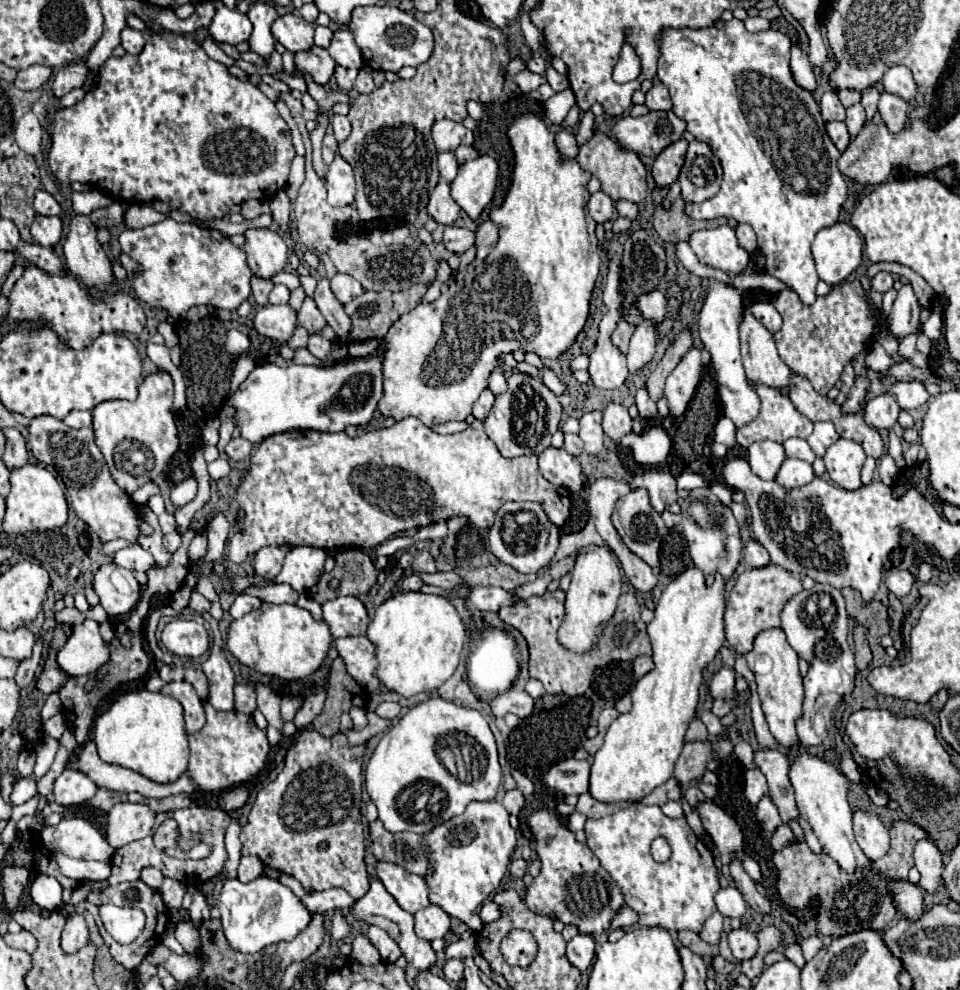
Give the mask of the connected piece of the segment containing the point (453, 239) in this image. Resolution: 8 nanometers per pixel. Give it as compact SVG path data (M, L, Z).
M447 226L443 232L443 244L449 252L453 254L463 254L467 248L475 244L475 236L471 230L457 228L457 226Z

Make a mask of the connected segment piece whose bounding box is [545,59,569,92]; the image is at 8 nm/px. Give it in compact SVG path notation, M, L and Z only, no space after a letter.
M549 59L549 66L547 66L547 74L545 74L545 78L547 78L547 82L549 82L549 86L555 90L555 92L563 92L565 88L569 88L569 80L567 80L567 76L561 76L555 68L551 65L551 59Z

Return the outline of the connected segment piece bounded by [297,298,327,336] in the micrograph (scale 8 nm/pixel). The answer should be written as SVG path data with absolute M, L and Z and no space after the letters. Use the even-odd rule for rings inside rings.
M305 298L301 310L297 312L297 318L299 318L299 324L313 336L313 334L319 334L319 330L323 330L327 324L325 324L325 318L321 316L319 308L315 306L315 302L311 298Z

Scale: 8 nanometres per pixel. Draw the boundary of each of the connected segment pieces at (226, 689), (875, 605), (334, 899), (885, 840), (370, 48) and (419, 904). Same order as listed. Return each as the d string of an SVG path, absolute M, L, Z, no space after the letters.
M203 612L203 618L209 622L209 626L213 628L213 652L209 654L209 658L201 664L207 680L209 680L209 704L215 710L223 710L229 712L235 708L235 698L233 698L233 686L235 686L235 674L231 670L231 664L223 652L223 636L219 632L217 620L209 614Z
M843 590L843 596L847 600L847 612L849 616L855 616L855 620L869 628L869 644L873 650L873 666L887 664L885 660L885 648L881 646L879 638L887 634L887 608L881 602L869 602L865 604L861 594L857 590Z
M263 864L263 872L265 872L267 876L271 876L271 878L275 878L275 880L281 880L283 884L287 884L287 886L293 890L293 894L299 896L301 902L303 902L313 914L317 914L317 912L319 912L319 914L323 914L323 912L331 914L333 910L351 908L351 906L355 904L355 898L353 898L349 892L345 892L343 888L329 888L329 890L323 892L323 896L309 896L293 876L283 874L283 872L279 872L279 870L275 870L275 868L269 868L269 866L265 866L265 864Z
M863 808L853 810L853 830L857 844L867 858L877 860L889 850L889 826L877 816Z
M359 6L353 10L353 16L347 24L353 32L357 46L363 52L363 60L373 70L391 70L399 72L403 66L417 68L425 60L429 60L433 52L433 32L415 20L415 16L395 8L395 6Z
M379 860L377 878L383 882L387 892L397 900L397 904L409 914L415 914L417 910L427 908L431 904L427 898L425 878L419 874L411 874L399 864Z

